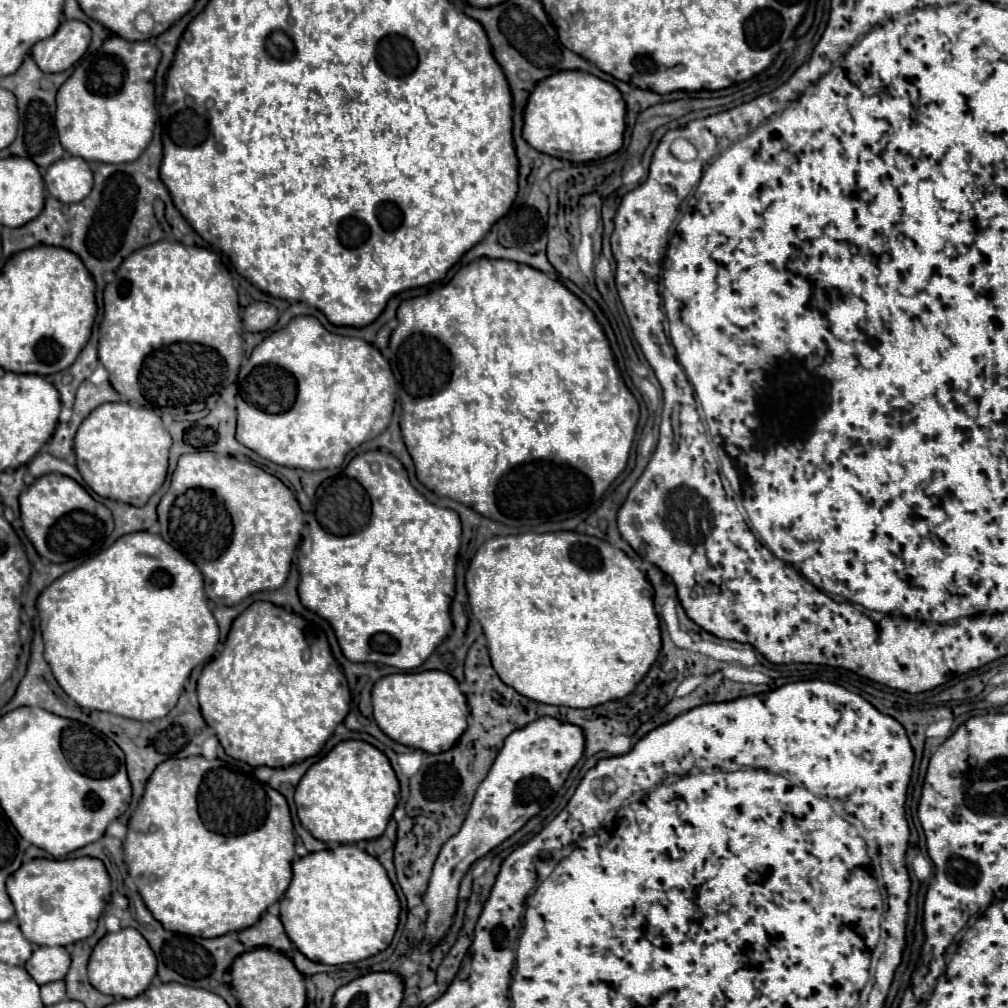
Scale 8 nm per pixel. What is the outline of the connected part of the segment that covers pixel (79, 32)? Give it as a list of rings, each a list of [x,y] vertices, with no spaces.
[[[66,19],[58,31],[38,41],[30,55],[44,73],[58,73],[70,69],[90,45],[90,27],[84,21]]]

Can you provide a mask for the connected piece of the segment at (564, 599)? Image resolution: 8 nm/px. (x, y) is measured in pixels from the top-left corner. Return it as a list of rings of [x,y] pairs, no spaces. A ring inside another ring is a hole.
[[[556,531],[549,533],[527,532],[524,535],[506,535],[506,537],[492,537],[488,539],[474,555],[468,571],[466,571],[466,589],[468,589],[468,601],[472,607],[474,617],[480,621],[486,641],[492,665],[500,679],[514,687],[520,695],[526,695],[528,699],[548,703],[548,705],[564,705],[564,707],[594,707],[600,703],[606,703],[608,699],[620,699],[636,687],[636,683],[648,673],[648,667],[656,661],[656,655],[660,651],[660,621],[654,613],[654,601],[652,601],[652,585],[646,581],[644,573],[634,565],[626,553],[620,549],[608,545],[602,539],[584,535],[576,531]],[[492,555],[492,571],[484,575],[484,559]]]

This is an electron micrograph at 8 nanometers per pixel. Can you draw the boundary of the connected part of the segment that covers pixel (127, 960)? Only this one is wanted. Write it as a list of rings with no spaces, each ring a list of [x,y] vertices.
[[[126,927],[116,933],[106,933],[96,947],[92,949],[90,963],[88,963],[88,979],[90,983],[106,993],[106,995],[118,995],[118,997],[136,997],[142,991],[148,989],[156,975],[156,955],[150,949],[148,941],[142,937],[140,931]]]

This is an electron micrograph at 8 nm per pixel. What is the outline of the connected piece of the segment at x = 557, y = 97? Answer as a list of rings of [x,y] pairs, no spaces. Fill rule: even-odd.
[[[558,71],[540,81],[524,109],[524,139],[546,155],[572,163],[608,157],[622,147],[626,103],[622,93],[608,81],[584,71]]]

